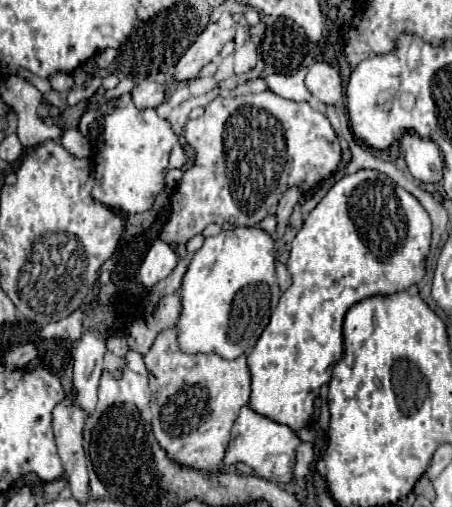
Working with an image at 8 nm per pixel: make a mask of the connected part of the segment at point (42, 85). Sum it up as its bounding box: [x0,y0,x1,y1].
[18,69,52,94]

